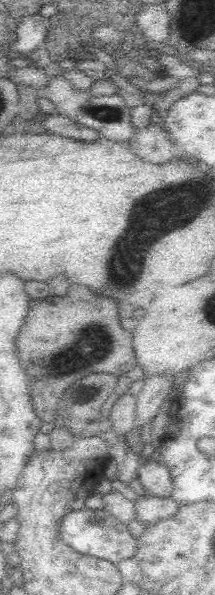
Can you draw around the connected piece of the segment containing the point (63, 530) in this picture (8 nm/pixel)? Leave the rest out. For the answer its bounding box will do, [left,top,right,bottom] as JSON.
[57,508,137,562]

